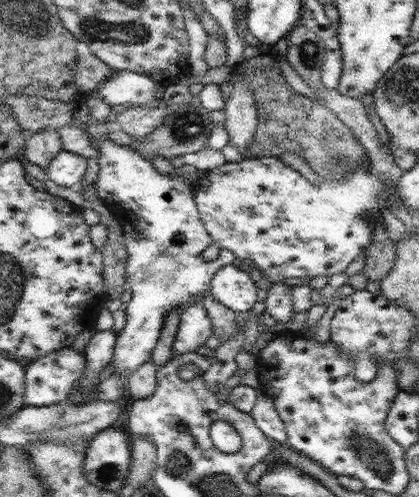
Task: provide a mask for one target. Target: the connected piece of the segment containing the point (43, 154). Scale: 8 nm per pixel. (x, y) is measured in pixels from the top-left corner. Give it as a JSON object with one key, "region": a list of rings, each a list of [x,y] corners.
{"region":[[[42,130],[29,135],[24,146],[24,158],[39,166],[46,173],[51,161],[63,151],[57,130]]]}

